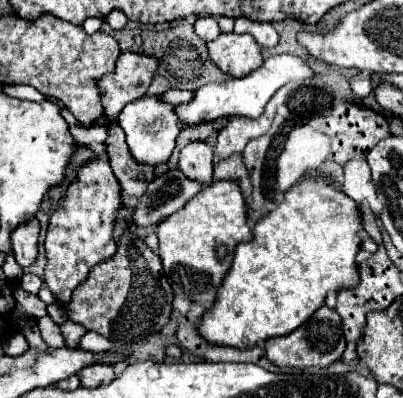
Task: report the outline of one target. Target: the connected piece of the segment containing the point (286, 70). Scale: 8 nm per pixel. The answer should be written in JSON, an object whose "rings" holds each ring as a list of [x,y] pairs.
{"rings":[[[274,55],[262,63],[260,69],[250,73],[248,77],[242,79],[228,79],[224,83],[210,83],[204,85],[196,91],[196,97],[188,105],[178,105],[176,113],[182,121],[182,125],[192,125],[192,123],[204,123],[204,121],[214,121],[218,117],[232,117],[232,115],[242,115],[242,117],[260,117],[266,103],[270,97],[286,83],[290,81],[300,81],[312,77],[314,71],[308,67],[306,61],[300,57],[292,55]]]}

